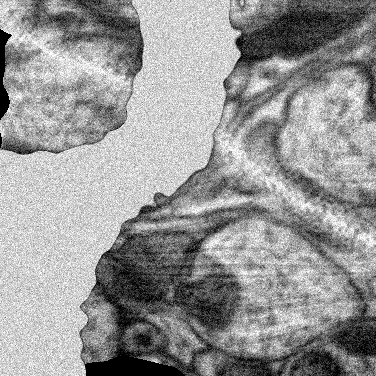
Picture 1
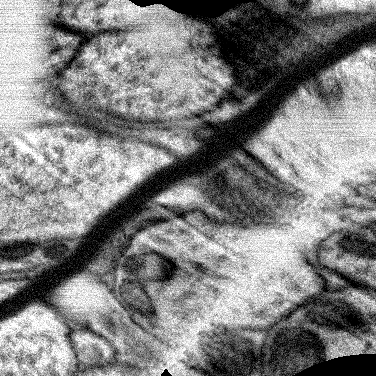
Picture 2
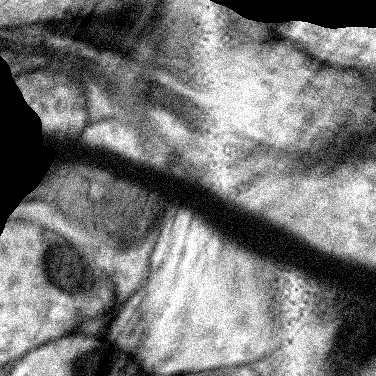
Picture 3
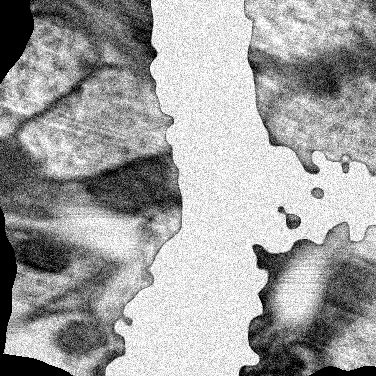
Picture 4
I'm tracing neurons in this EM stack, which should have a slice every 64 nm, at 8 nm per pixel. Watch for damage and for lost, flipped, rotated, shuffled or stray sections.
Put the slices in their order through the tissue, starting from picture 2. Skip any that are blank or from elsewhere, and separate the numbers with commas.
2, 3, 4, 1

